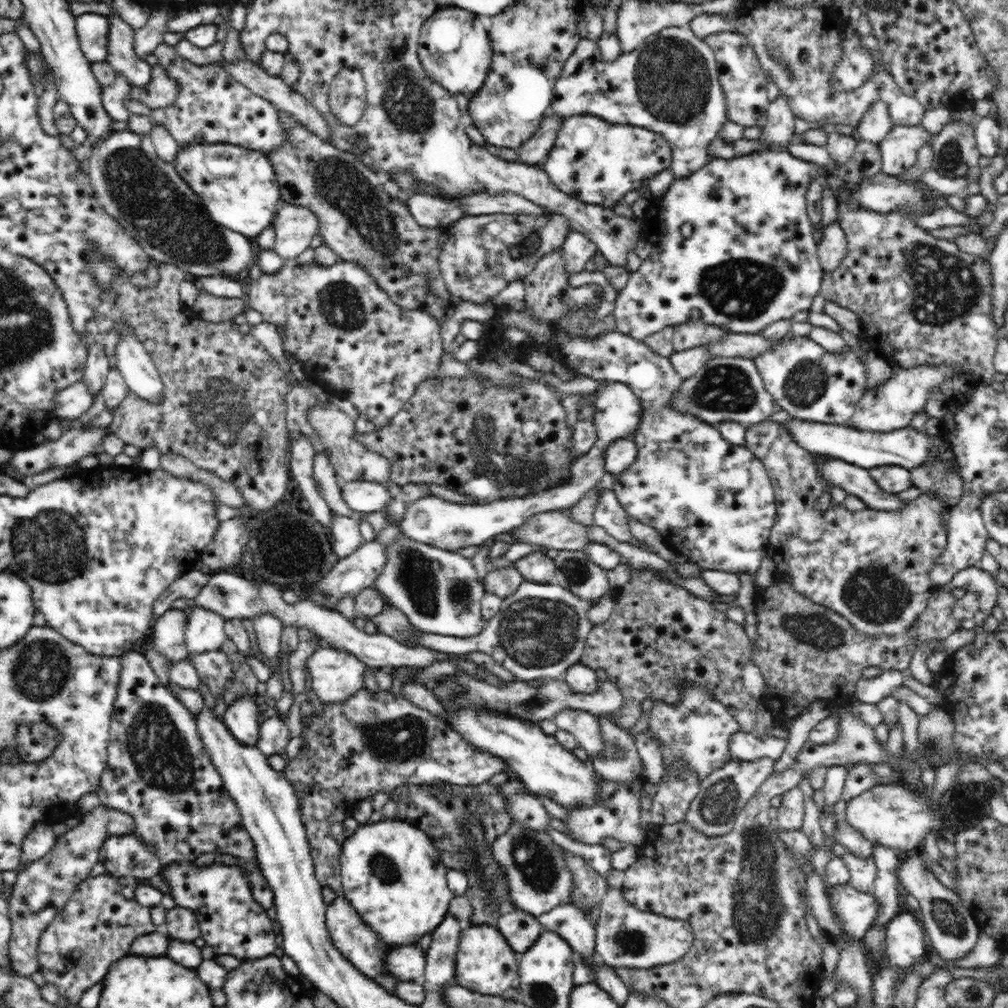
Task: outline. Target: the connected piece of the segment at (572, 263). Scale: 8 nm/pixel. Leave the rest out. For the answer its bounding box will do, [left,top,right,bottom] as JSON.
[562,230,597,274]

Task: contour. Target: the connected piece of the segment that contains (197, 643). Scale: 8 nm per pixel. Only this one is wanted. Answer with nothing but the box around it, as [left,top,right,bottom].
[185,607,228,661]

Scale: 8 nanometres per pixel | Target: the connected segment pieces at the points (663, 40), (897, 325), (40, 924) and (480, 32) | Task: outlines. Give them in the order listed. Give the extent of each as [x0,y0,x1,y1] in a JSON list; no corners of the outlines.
[[550,26,729,178],[819,196,1002,384],[8,805,135,978],[419,7,493,98]]

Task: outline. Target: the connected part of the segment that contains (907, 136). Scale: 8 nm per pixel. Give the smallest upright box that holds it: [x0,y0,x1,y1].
[879,126,933,177]

